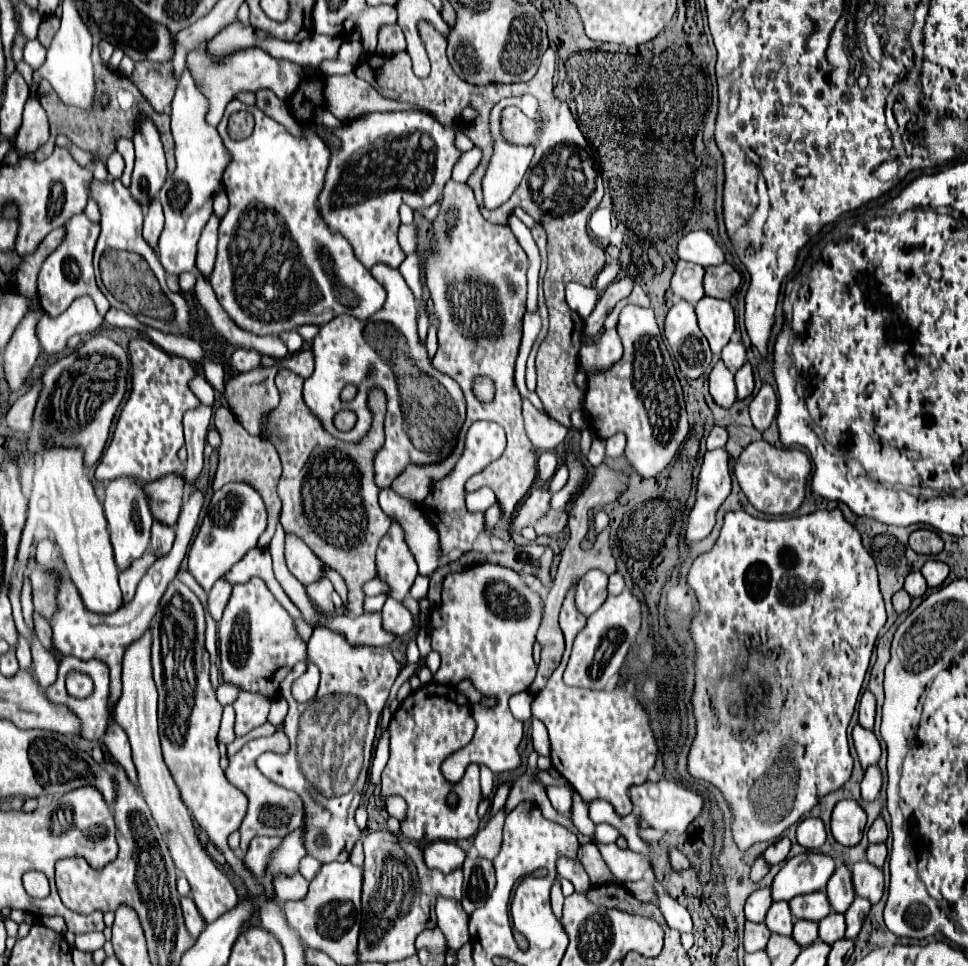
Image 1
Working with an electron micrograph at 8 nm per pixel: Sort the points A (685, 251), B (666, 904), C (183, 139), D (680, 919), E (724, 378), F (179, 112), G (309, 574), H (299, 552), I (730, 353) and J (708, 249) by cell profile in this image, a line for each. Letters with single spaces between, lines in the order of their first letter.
A J
B D
C F
E
G H
I

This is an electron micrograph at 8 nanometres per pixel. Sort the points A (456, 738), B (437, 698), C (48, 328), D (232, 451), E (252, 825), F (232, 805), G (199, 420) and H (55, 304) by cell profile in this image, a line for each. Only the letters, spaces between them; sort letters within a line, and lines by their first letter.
A B
C
D
E
F
G
H

